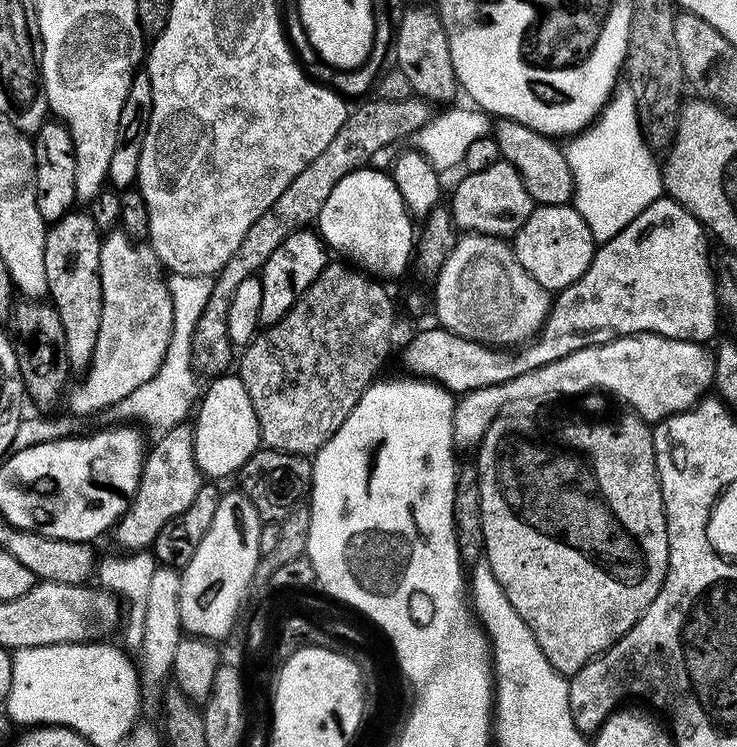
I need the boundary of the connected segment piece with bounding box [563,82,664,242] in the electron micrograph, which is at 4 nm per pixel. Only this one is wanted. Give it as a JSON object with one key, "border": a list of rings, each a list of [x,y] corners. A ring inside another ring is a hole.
{"border":[[[622,82],[617,83],[600,115],[563,145],[574,178],[571,203],[578,214],[582,214],[582,222],[590,226],[590,234],[598,242],[614,238],[614,234],[630,226],[630,222],[634,222],[650,202],[661,199],[664,192],[662,168],[644,141],[645,133],[632,119],[608,120],[619,110],[620,103],[625,103],[628,95],[628,87]]]}

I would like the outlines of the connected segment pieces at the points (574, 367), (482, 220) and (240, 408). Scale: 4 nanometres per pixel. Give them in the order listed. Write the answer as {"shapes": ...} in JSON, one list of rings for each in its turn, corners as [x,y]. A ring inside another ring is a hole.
{"shapes":[[[[637,332],[634,335],[619,336],[600,345],[582,347],[554,362],[542,365],[538,370],[518,374],[510,382],[502,382],[463,393],[455,401],[452,410],[452,443],[461,449],[475,449],[486,434],[490,422],[496,416],[505,415],[515,400],[544,400],[547,396],[578,396],[598,388],[612,392],[633,408],[633,413],[648,424],[657,424],[674,413],[695,407],[702,393],[713,383],[713,353],[705,345],[691,340],[668,339],[653,332]]],[[[496,158],[489,168],[480,168],[464,176],[452,192],[450,207],[453,225],[461,233],[477,232],[483,236],[515,237],[516,231],[530,218],[534,207],[522,178],[510,162]],[[461,228],[461,229],[460,229]]],[[[223,374],[215,377],[209,384],[212,385],[205,390],[204,397],[200,400],[200,409],[196,412],[196,424],[194,423],[194,458],[196,459],[196,465],[200,467],[200,471],[205,477],[230,476],[232,478],[237,475],[243,464],[261,447],[262,441],[260,439],[260,431],[258,430],[258,418],[254,414],[254,402],[250,402],[250,394],[246,394],[246,386],[241,382],[239,375]]]]}

